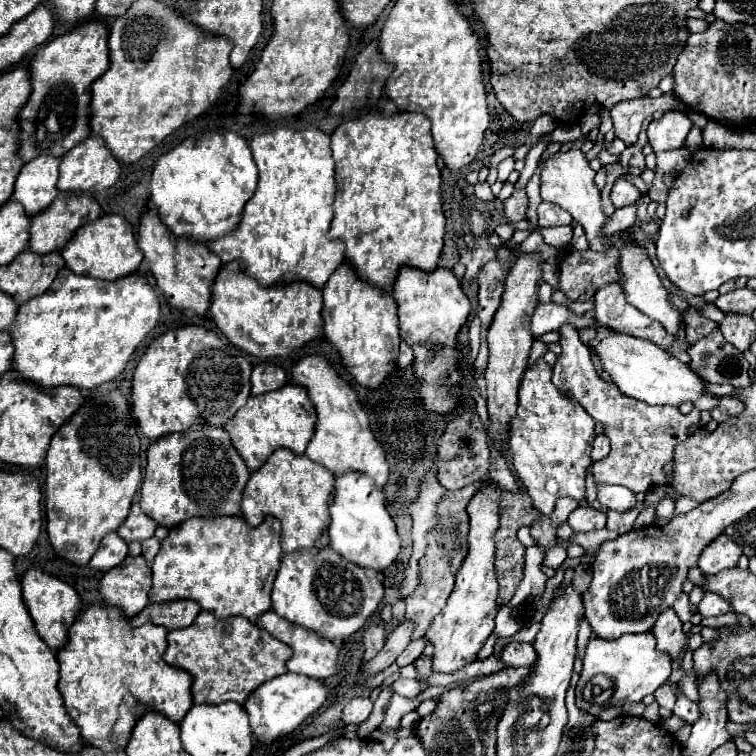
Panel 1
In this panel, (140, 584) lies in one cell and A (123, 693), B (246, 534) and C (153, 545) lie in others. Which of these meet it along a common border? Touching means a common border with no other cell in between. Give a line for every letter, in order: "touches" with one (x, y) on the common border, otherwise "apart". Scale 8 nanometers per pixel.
A: touches (119, 609)
B: touches (151, 583)
C: touches (146, 559)

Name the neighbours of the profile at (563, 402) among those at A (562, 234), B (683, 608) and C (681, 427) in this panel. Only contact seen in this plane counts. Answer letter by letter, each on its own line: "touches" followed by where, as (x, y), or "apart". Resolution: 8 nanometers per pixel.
A: apart
B: apart
C: touches (571, 397)

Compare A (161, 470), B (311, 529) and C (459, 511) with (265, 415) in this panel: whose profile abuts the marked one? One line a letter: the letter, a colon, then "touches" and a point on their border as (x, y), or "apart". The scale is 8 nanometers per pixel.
A: touches (236, 451)
B: touches (274, 451)
C: apart

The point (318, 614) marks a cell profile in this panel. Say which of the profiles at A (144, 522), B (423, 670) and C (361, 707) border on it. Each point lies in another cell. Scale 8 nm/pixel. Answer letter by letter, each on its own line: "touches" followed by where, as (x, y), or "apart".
A: apart
B: apart
C: apart

